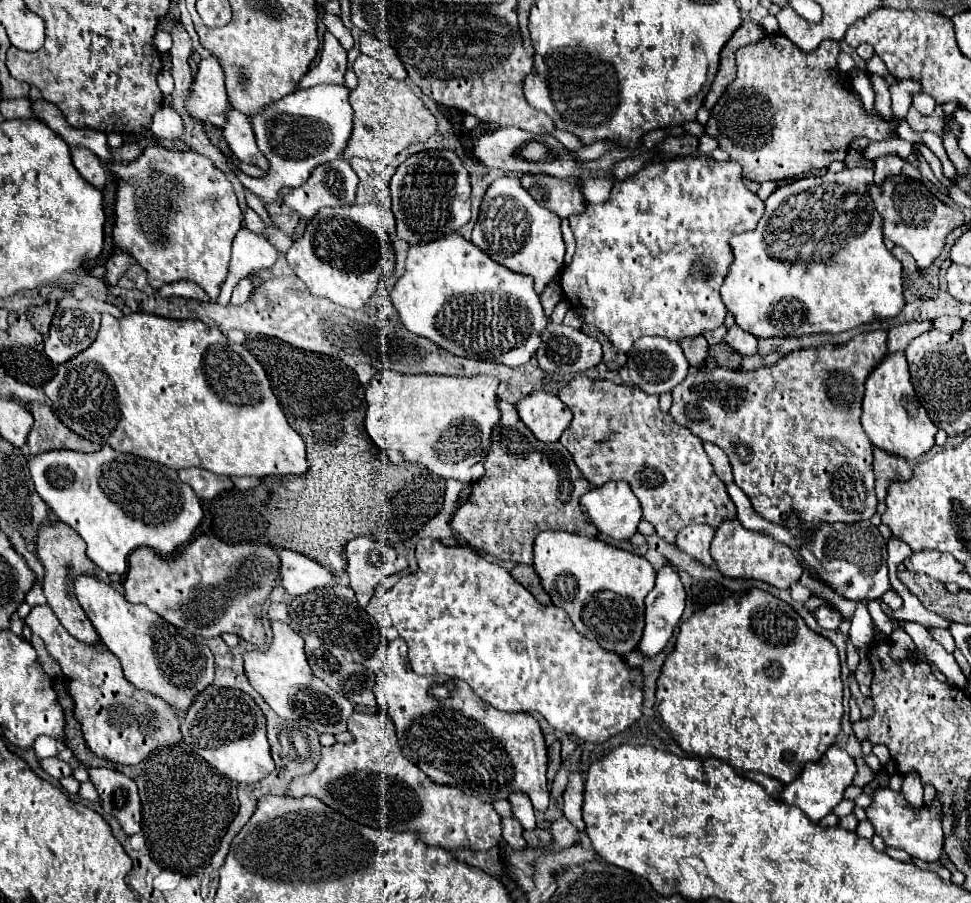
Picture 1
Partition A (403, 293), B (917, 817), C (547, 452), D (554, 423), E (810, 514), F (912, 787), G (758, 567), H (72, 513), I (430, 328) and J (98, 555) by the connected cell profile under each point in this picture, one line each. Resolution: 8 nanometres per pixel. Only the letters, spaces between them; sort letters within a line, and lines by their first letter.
A I
B
C
D
E
F
G
H J

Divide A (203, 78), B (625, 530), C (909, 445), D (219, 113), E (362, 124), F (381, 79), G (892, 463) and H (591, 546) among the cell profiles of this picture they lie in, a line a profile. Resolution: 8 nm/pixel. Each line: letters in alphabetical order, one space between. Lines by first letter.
A D
B
C
E F
G
H

